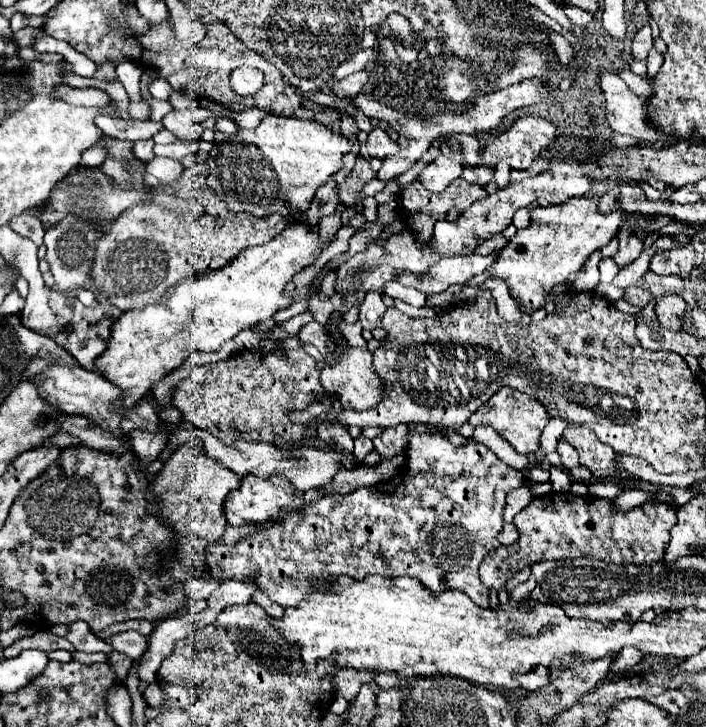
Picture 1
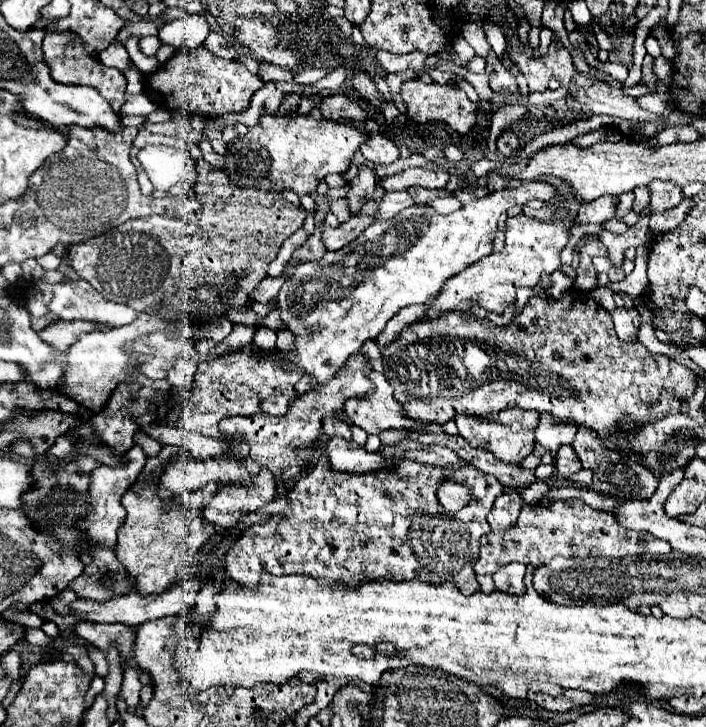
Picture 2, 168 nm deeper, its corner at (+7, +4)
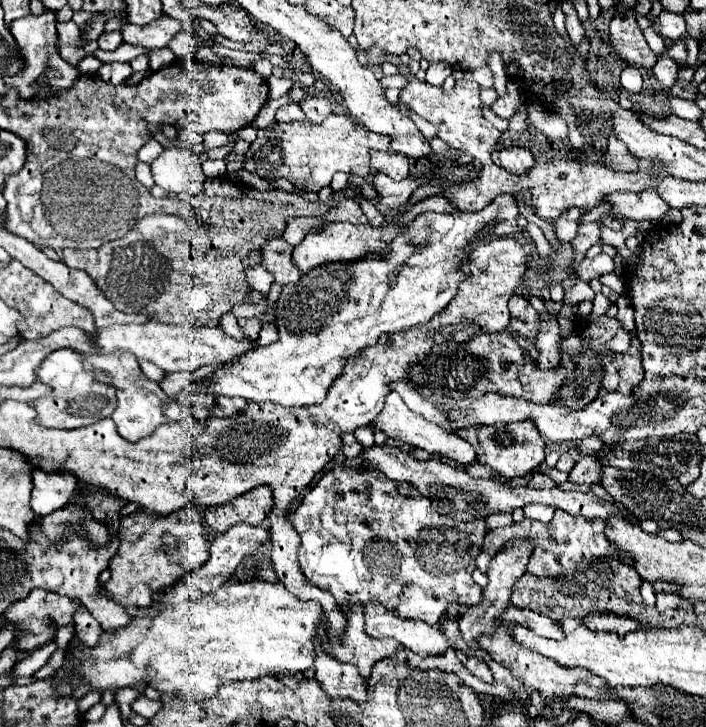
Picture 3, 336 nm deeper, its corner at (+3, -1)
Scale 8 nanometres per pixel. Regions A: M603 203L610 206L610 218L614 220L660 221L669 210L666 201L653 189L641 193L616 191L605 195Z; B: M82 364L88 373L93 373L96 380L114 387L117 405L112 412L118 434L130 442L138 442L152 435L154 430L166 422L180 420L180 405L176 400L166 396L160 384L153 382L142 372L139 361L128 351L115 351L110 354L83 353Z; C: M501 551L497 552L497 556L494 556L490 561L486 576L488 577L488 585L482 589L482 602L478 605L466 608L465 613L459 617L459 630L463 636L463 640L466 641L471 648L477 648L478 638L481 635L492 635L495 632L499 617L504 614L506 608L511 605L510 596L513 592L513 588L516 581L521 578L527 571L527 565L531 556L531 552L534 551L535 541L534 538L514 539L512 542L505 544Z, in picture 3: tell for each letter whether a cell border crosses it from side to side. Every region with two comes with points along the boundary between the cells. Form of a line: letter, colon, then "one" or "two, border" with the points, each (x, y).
A: one
B: one
C: one

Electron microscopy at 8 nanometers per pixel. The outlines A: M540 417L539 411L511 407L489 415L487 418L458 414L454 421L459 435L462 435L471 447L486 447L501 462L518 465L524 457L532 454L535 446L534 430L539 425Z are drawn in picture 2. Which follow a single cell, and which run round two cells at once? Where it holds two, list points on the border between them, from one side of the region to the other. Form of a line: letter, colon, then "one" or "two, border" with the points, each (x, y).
A: one

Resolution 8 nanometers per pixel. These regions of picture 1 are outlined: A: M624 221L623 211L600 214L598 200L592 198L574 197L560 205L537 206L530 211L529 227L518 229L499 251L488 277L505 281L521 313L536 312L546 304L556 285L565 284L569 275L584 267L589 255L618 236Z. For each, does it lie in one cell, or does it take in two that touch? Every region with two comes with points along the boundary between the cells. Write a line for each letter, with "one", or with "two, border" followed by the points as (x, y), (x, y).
A: one

